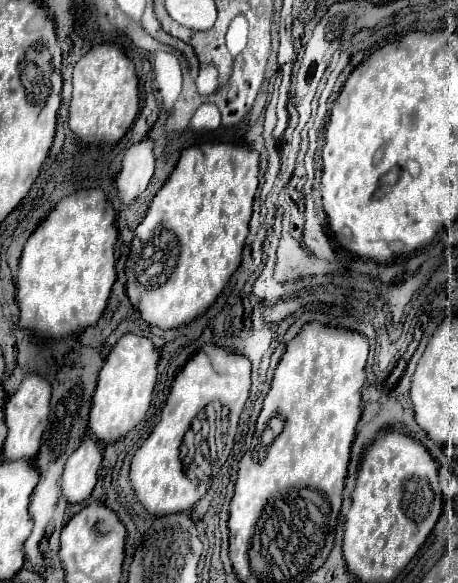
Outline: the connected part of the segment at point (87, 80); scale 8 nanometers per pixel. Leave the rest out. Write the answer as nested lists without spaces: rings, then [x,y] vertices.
[[[116,45],[92,47],[74,67],[74,93],[68,125],[80,143],[118,143],[132,127],[138,109],[138,79],[132,61]]]

